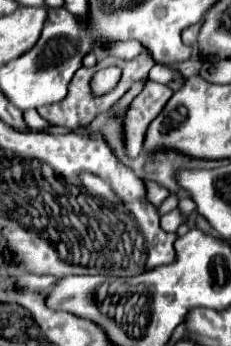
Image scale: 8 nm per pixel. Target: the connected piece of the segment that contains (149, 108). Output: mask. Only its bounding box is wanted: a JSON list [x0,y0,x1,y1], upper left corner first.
[124,81,174,159]

